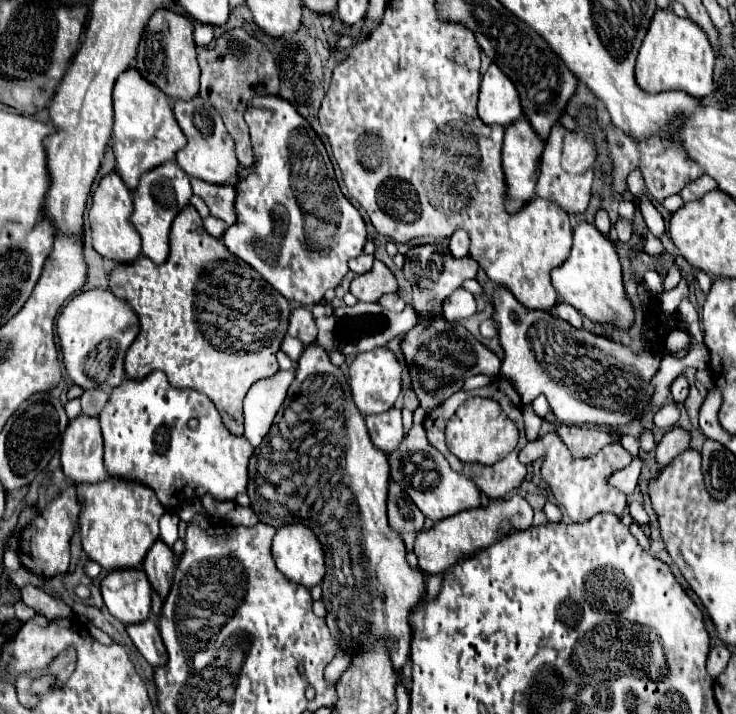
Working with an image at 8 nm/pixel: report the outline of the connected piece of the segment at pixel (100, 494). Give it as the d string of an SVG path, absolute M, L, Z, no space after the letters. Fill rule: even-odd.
M107 477L101 483L77 485L77 497L81 499L79 533L87 557L97 561L105 571L139 567L145 553L159 539L159 519L165 513L153 489L141 485L139 481Z

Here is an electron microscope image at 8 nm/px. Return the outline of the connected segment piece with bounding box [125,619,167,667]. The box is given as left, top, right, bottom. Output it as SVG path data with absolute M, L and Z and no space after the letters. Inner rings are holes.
M151 619L137 623L137 625L125 625L125 629L149 665L153 665L153 667L165 665L165 661L167 661L165 645L161 641L161 635L157 633L157 625Z

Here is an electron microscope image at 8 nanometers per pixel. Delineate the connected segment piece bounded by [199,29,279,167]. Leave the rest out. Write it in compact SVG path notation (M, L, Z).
M229 29L215 39L215 47L199 51L201 67L201 91L199 97L209 101L213 109L221 115L229 135L235 141L235 155L241 165L253 163L253 151L249 143L249 131L243 121L245 107L253 95L277 95L279 93L279 73L269 49L245 33L245 29Z

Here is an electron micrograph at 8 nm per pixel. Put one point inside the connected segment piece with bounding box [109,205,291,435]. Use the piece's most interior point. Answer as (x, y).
(208, 321)

